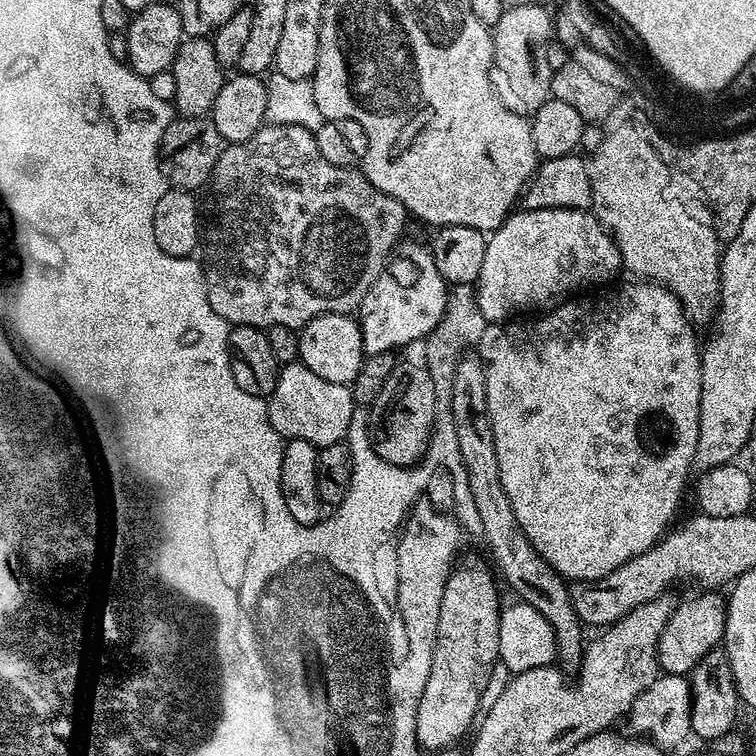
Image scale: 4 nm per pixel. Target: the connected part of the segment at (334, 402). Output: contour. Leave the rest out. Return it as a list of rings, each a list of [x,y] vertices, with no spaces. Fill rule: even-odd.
[[[302,363],[285,364],[277,374],[276,388],[266,400],[268,417],[274,430],[288,440],[305,440],[317,449],[339,444],[347,437],[352,412],[358,407],[357,401],[352,401],[352,390],[347,384],[318,378]]]

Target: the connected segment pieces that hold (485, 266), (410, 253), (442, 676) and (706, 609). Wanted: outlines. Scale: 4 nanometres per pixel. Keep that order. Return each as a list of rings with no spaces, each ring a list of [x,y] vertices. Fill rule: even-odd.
[[[555,208],[554,210],[534,210],[533,212],[525,212],[516,210],[509,215],[508,219],[496,229],[495,232],[488,236],[488,245],[486,246],[486,258],[482,261],[482,274],[478,283],[475,285],[476,298],[478,308],[481,310],[488,322],[504,322],[509,318],[515,317],[517,314],[528,314],[531,308],[540,308],[536,310],[548,310],[553,306],[569,299],[573,294],[579,293],[581,290],[588,290],[591,284],[600,284],[596,286],[604,286],[612,280],[616,275],[622,272],[620,263],[620,251],[618,246],[613,242],[612,235],[604,227],[599,224],[592,215],[591,211],[570,210],[569,208]]]
[[[405,239],[396,245],[384,273],[374,286],[366,290],[358,309],[358,323],[362,334],[362,346],[369,357],[380,356],[383,352],[392,352],[395,348],[404,348],[407,344],[423,341],[438,326],[447,306],[449,285],[445,284],[438,266],[434,266],[431,247],[415,244]]]
[[[463,560],[453,567],[438,598],[440,609],[436,623],[436,645],[432,648],[430,678],[426,678],[426,690],[422,692],[416,719],[416,743],[425,753],[440,752],[462,736],[469,735],[481,711],[480,691],[492,672],[492,663],[495,665],[500,659],[498,626],[502,603],[500,592],[496,589],[497,577],[493,569],[488,569],[482,561]]]
[[[704,590],[688,600],[681,599],[674,614],[670,614],[670,622],[666,622],[666,630],[662,630],[662,638],[658,638],[661,673],[688,676],[708,652],[715,651],[723,643],[726,616],[727,599],[719,591]]]

